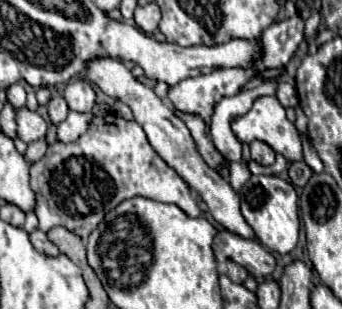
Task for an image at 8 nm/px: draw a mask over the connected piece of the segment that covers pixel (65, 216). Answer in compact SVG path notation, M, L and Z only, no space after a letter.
M111 115L109 117L93 117L89 129L75 143L65 145L65 143L55 141L53 145L49 145L43 159L39 159L37 163L31 165L31 187L37 195L35 213L39 217L39 229L47 233L51 227L57 227L57 225L67 227L69 231L79 235L84 244L87 243L89 233L103 221L105 213L109 213L121 201L131 199L135 195L149 197L155 201L175 203L187 215L193 215L193 217L201 215L193 195L189 193L191 191L189 185L177 175L177 171L173 171L173 167L169 167L157 155L157 151L153 151L143 127L137 121L127 121L117 115L115 117L111 117Z

